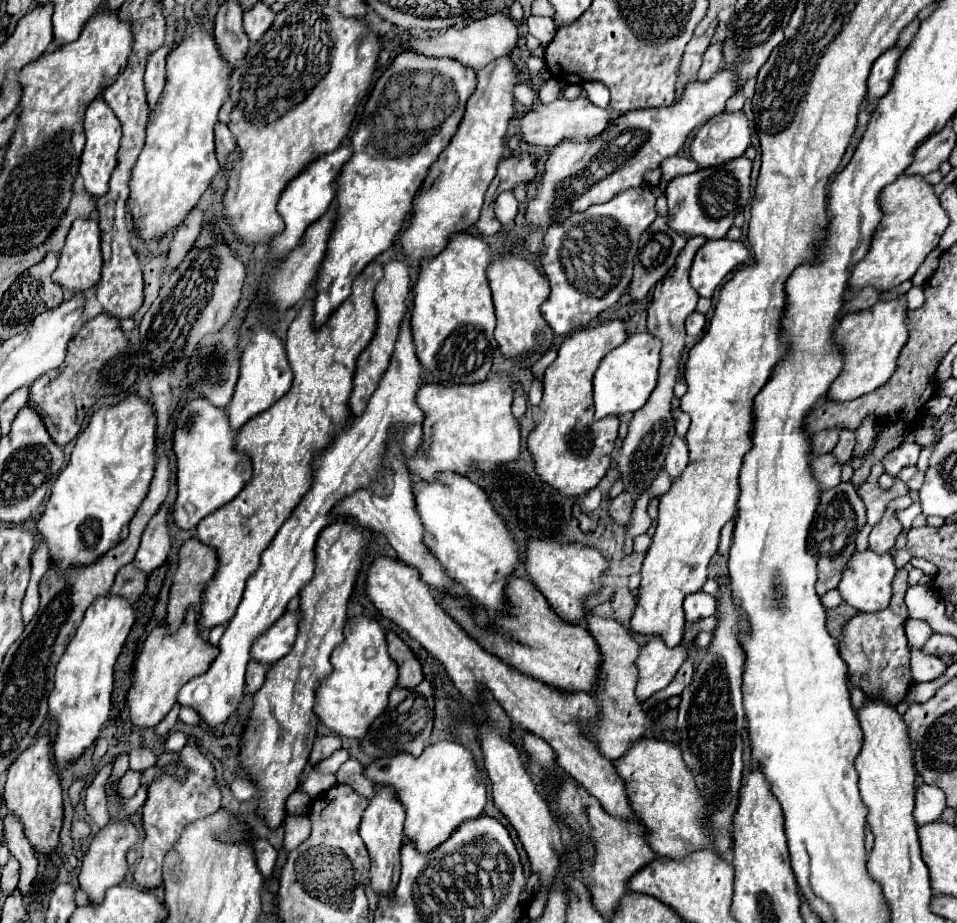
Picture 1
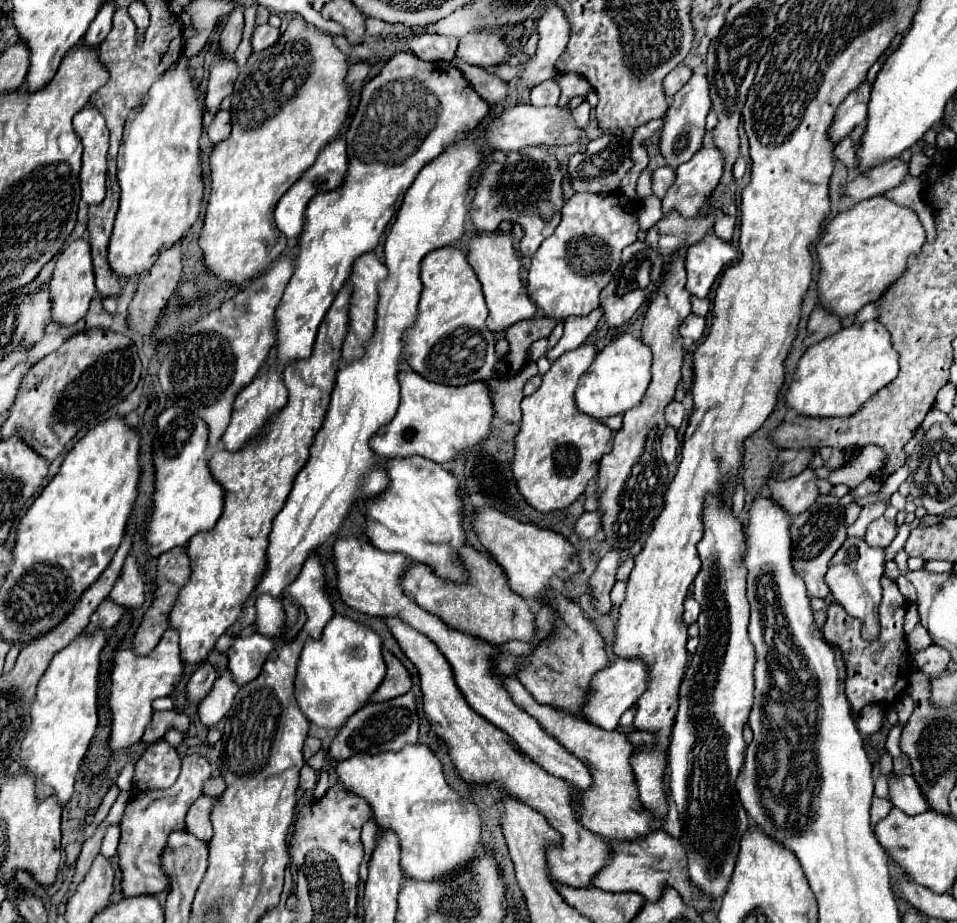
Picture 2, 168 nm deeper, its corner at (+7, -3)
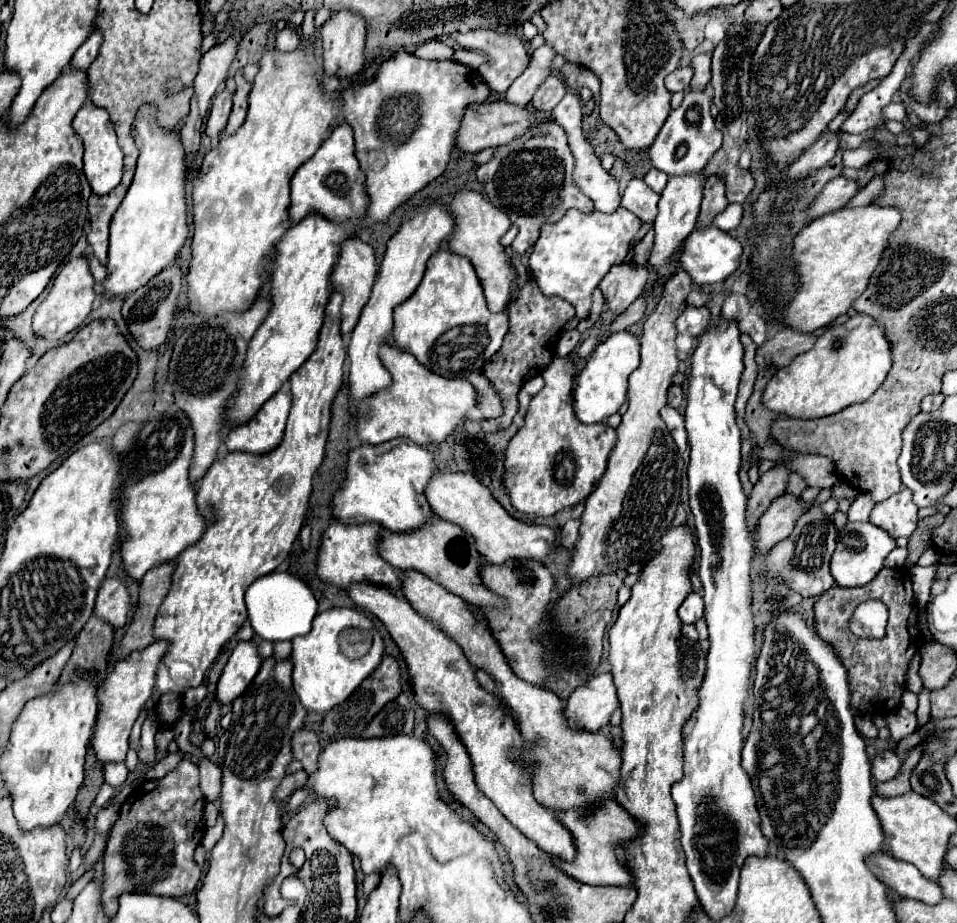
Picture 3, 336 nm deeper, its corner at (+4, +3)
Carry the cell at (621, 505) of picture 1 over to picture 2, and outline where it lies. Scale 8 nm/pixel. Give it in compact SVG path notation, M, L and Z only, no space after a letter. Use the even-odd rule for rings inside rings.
M585 512L579 522L575 524L575 532L581 538L595 538L599 532L603 532L603 524L601 524L601 512Z

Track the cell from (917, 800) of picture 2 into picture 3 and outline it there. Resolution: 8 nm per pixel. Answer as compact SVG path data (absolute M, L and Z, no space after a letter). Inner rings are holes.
M882 750L870 760L870 764L872 764L872 778L876 782L888 782L900 772L902 760L894 754L894 750Z

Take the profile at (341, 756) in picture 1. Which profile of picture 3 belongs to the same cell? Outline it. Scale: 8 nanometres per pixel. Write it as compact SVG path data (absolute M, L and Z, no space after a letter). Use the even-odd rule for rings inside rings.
M300 770L300 772L296 772L296 774L290 774L290 776L286 776L280 784L278 784L278 788L276 788L276 800L280 800L280 802L284 802L294 790L296 790L296 784L300 784L302 780L306 778L306 772L304 770Z

